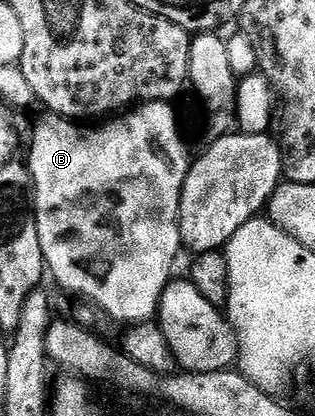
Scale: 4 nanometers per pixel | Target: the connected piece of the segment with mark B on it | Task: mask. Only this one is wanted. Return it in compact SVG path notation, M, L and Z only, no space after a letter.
M169 102L143 103L135 106L129 113L119 114L117 117L99 122L97 125L79 125L77 122L63 119L60 115L46 113L34 127L34 141L30 145L28 166L30 175L34 179L34 212L38 218L40 249L46 258L49 274L52 279L54 275L55 281L64 290L79 291L84 298L91 299L95 303L95 305L93 304L95 308L103 307L108 314L115 315L118 319L146 319L149 315L151 318L157 312L158 303L175 274L175 272L173 273L174 262L178 259L178 251L183 250L178 228L178 214L180 213L184 181L190 171L192 154L190 155L185 141L182 140L182 131L178 128L178 115L170 107L173 106Z

